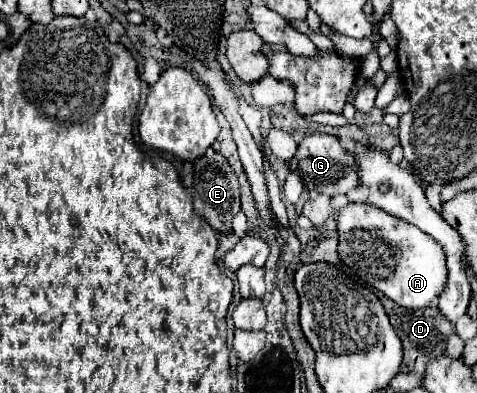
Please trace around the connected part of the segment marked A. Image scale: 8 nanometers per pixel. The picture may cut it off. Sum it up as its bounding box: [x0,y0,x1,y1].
[334,203,446,309]

